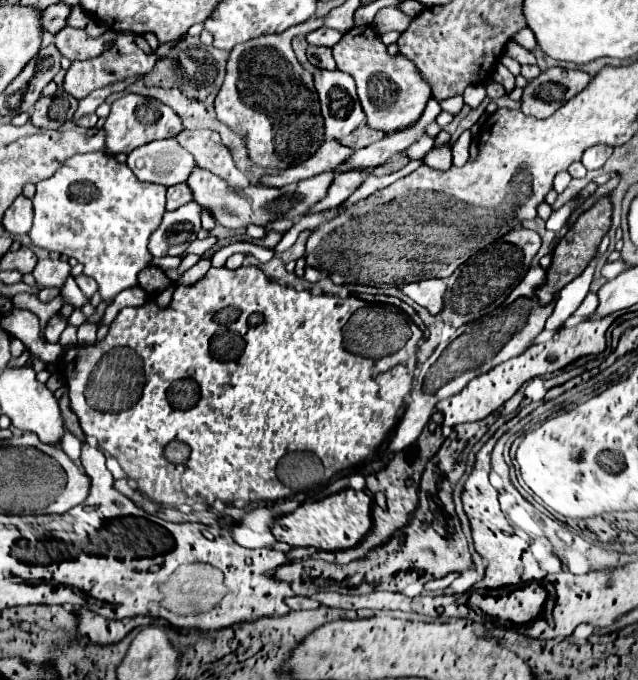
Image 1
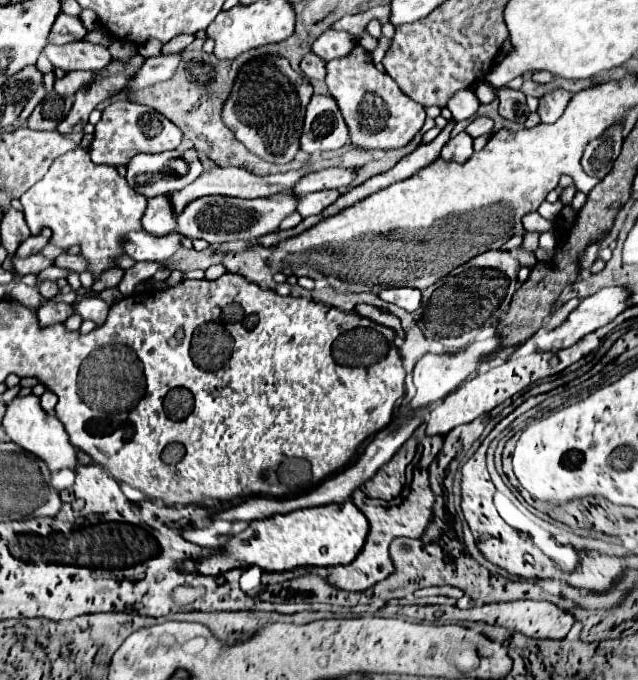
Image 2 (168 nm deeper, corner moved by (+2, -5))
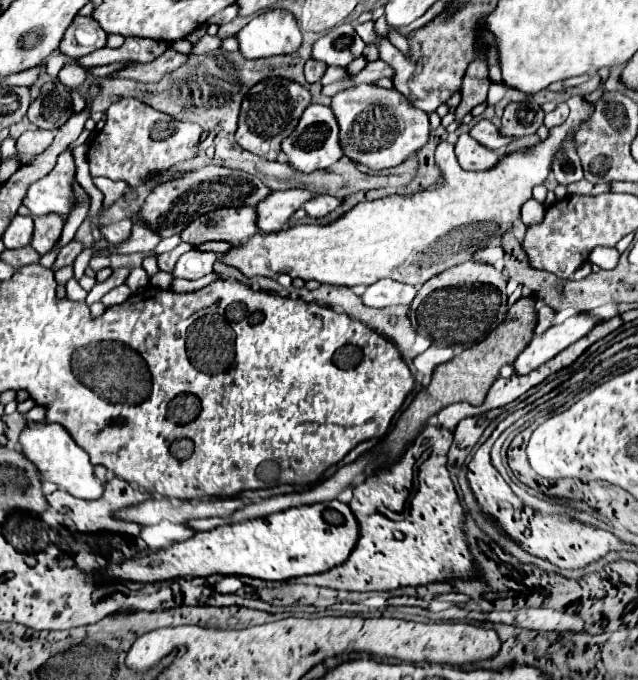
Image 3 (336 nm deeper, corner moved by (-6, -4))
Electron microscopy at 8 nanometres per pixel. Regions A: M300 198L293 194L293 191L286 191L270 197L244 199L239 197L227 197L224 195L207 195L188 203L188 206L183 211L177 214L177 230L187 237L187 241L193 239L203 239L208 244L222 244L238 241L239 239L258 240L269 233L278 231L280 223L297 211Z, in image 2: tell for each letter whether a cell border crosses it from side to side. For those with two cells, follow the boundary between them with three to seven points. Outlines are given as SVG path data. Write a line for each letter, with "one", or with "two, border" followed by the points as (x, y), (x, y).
A: one

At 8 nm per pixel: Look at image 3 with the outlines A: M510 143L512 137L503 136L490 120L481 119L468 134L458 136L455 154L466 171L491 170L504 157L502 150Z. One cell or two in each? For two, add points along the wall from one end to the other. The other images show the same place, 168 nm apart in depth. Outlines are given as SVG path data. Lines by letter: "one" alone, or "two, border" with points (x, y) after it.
A: two, border (468, 133), (483, 145), (501, 151)

